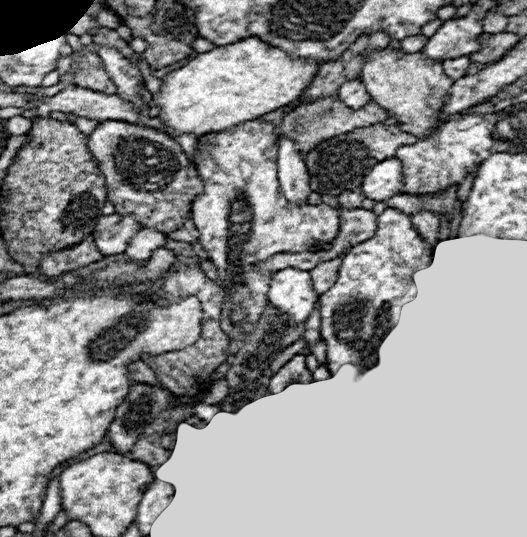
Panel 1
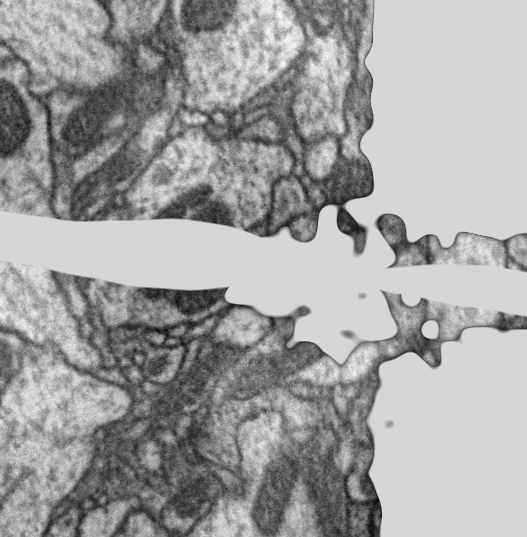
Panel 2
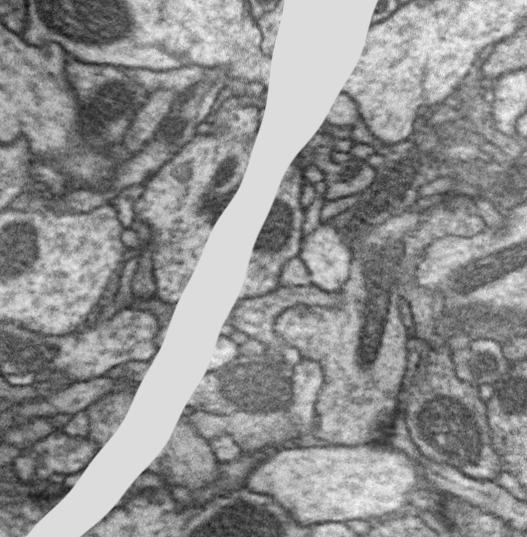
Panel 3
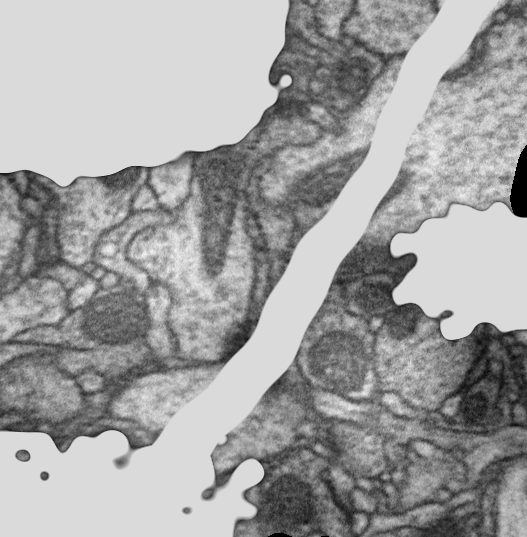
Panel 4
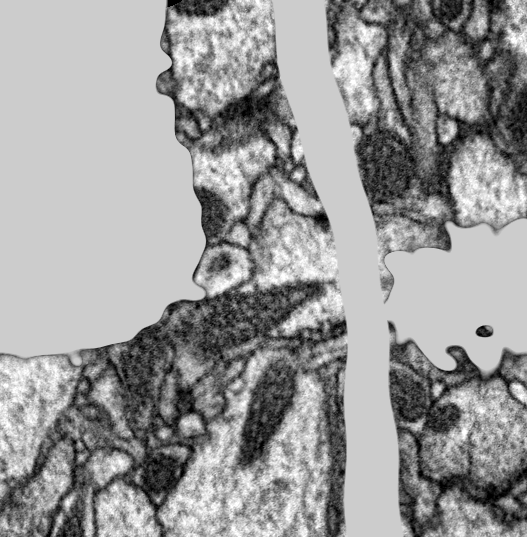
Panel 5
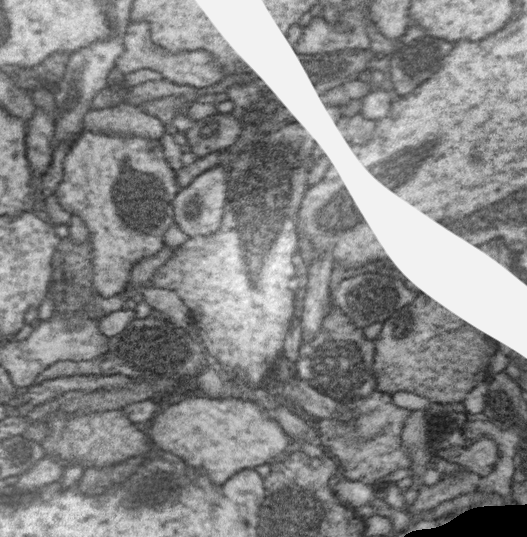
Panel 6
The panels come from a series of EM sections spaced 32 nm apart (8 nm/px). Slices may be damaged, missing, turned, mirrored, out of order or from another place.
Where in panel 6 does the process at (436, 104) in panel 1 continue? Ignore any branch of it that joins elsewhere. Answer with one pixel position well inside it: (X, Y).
(97, 442)

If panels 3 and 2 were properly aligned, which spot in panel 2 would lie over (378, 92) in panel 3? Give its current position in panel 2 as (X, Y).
(71, 393)

